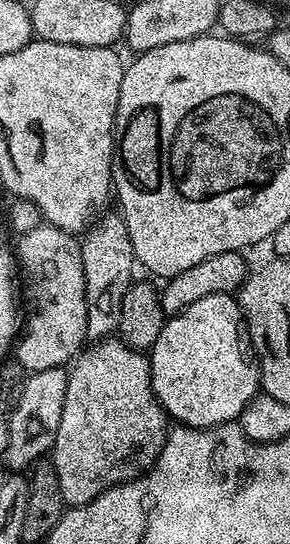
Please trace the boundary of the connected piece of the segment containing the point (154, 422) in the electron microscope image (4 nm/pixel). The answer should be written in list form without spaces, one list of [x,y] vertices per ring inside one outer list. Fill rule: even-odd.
[[[121,338],[91,343],[69,369],[64,410],[60,414],[60,426],[54,432],[52,463],[56,478],[60,478],[63,505],[79,508],[92,502],[104,490],[143,476],[156,462],[166,441],[167,431],[168,417],[152,386],[149,355],[145,351],[128,347]]]

